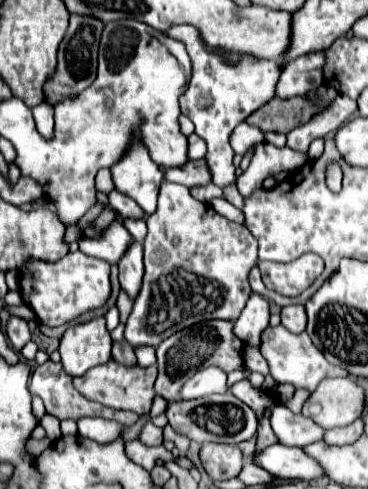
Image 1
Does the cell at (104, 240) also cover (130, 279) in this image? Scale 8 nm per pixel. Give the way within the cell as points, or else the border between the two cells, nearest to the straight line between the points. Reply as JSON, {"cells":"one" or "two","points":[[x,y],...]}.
{"cells":"two","points":[[118,264],[118,262],[121,260],[121,257],[123,257],[123,255],[127,252],[127,249],[130,248],[130,244],[134,240]]}

